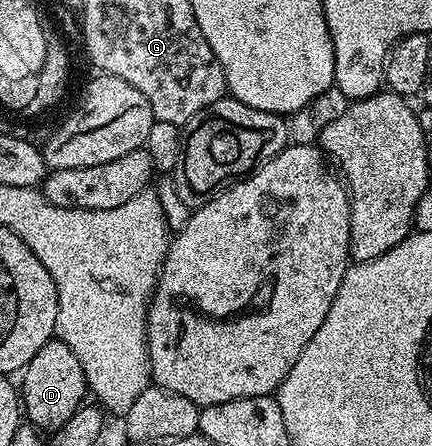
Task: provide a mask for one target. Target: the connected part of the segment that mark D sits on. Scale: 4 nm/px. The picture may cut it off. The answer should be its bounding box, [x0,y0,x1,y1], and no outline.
[20,338,88,430]

